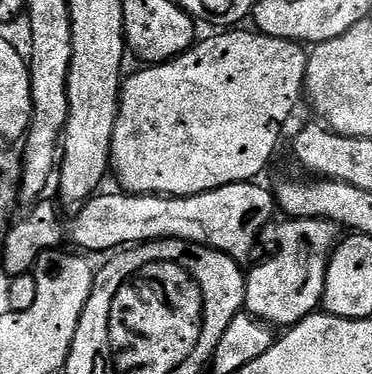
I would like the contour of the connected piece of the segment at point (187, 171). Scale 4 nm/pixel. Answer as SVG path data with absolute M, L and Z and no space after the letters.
M239 27L234 31L219 31L216 37L196 40L191 48L162 63L151 63L140 73L135 73L122 82L119 90L119 118L115 124L113 143L111 144L111 169L119 176L124 190L129 193L162 193L165 197L188 197L205 191L213 191L217 187L225 187L229 183L255 181L263 173L263 168L271 161L275 148L279 145L279 136L283 133L283 124L291 117L295 104L299 101L299 93L304 92L307 79L308 50L298 41L286 41L270 37L258 31L246 33L246 28Z

